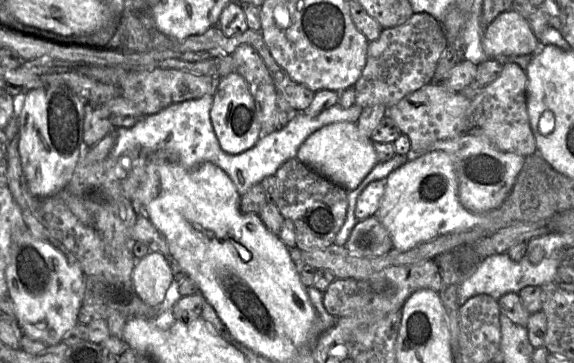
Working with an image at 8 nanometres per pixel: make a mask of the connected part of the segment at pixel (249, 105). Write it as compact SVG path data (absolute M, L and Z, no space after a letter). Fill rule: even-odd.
M238 72L221 79L214 94L210 118L219 144L228 154L238 154L252 148L263 136L256 113L254 89Z

